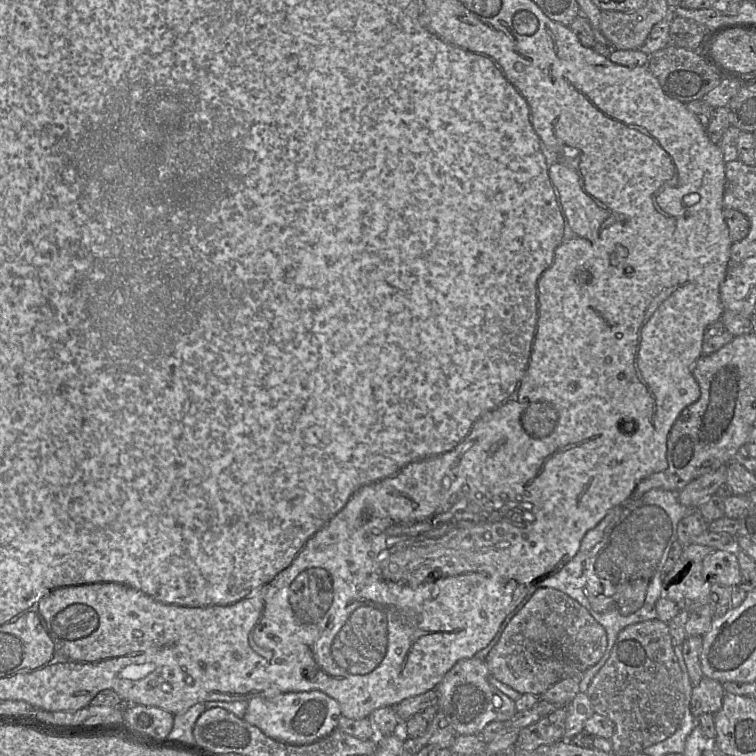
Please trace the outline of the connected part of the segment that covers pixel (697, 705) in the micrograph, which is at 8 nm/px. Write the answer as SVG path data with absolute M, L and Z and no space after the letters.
M704 676L692 689L692 714L696 718L705 713L715 714L722 707L724 694L721 682Z

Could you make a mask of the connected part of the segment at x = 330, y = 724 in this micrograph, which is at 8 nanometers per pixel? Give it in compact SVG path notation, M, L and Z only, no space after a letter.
M319 690L289 692L273 698L250 699L243 719L268 737L294 745L313 743L333 732L342 716L339 703Z

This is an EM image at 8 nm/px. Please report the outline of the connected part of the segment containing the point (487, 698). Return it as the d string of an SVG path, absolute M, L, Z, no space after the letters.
M476 658L458 661L436 686L437 706L449 719L458 735L477 734L493 721L508 721L517 712L515 701L489 683L485 661Z

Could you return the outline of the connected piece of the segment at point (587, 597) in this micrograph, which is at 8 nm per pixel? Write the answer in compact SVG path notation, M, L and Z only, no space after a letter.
M651 489L638 499L627 499L612 508L606 516L583 537L576 555L551 577L544 580L540 588L549 588L563 593L582 605L604 628L607 646L601 659L587 669L579 678L579 692L586 693L597 672L610 657L618 634L625 627L657 619L655 604L663 594L662 568L672 543L677 540L679 521L695 509L680 504L678 492Z

